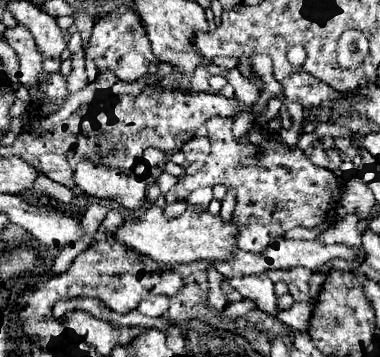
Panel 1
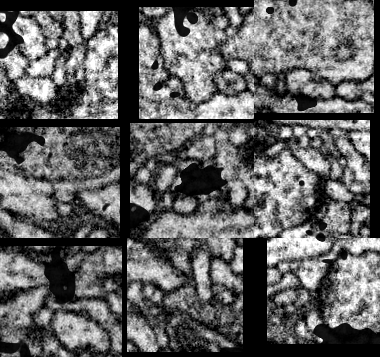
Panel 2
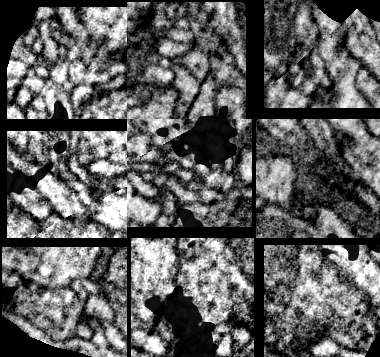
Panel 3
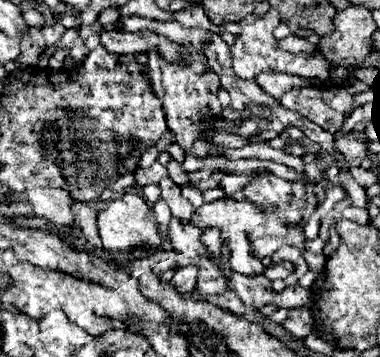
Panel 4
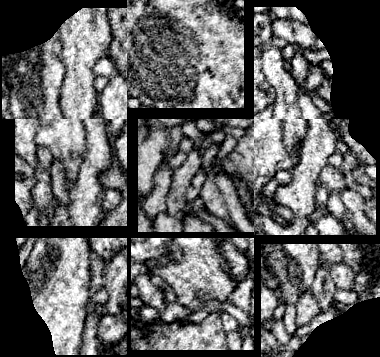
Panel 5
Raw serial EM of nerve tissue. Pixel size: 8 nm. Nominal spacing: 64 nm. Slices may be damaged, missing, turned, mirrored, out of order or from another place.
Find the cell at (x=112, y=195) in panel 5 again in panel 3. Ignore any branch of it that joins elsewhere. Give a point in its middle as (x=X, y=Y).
(x=295, y=75)

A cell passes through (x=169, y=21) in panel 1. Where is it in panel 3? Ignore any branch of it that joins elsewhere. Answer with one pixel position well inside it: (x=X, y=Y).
(x=142, y=268)

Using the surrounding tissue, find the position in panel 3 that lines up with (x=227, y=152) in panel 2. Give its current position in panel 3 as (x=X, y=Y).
(x=155, y=165)

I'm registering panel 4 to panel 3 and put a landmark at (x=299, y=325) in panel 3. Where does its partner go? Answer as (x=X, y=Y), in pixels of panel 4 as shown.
(x=25, y=110)

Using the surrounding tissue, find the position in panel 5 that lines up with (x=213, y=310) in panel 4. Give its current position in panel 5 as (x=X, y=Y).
(x=80, y=248)

